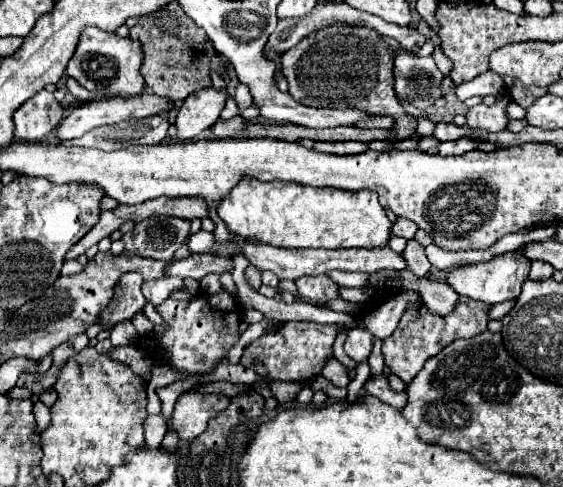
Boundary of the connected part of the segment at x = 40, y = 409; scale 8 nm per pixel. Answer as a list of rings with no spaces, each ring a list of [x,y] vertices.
[[[37,401],[34,403],[33,413],[36,420],[37,432],[41,433],[48,427],[51,418],[50,410],[41,401]]]

